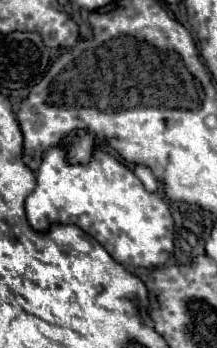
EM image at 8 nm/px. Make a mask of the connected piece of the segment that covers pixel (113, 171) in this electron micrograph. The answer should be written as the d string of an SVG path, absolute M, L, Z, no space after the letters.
M48 148L36 172L36 188L26 198L26 218L34 230L46 230L54 222L78 224L124 266L156 268L162 266L174 250L174 222L162 196L158 192L148 192L132 168L106 150L96 150L88 164L68 164L66 160L60 160L60 148Z

